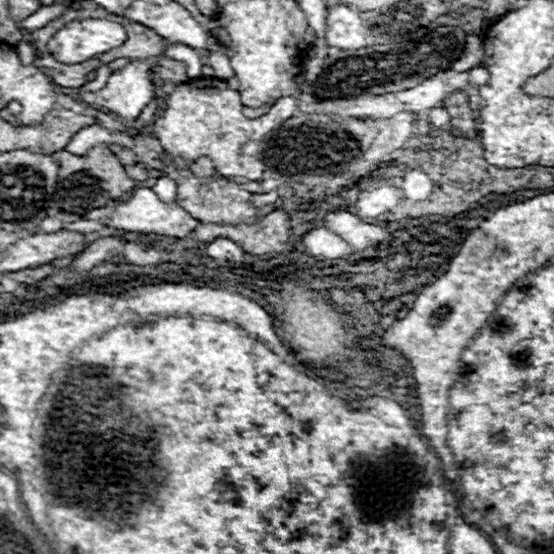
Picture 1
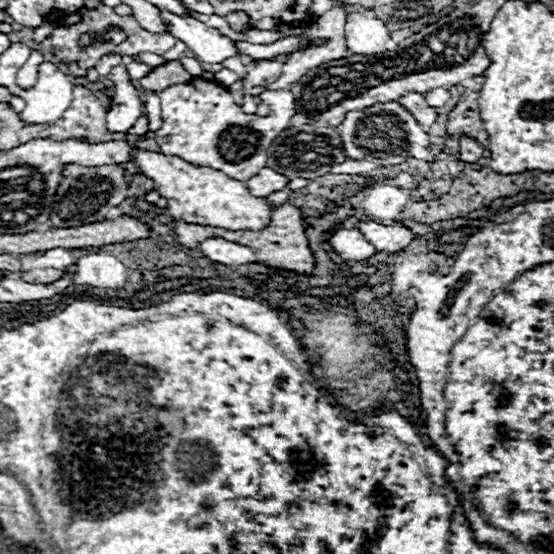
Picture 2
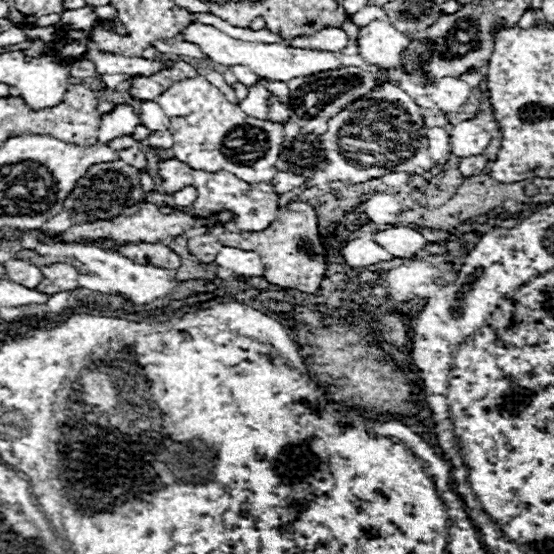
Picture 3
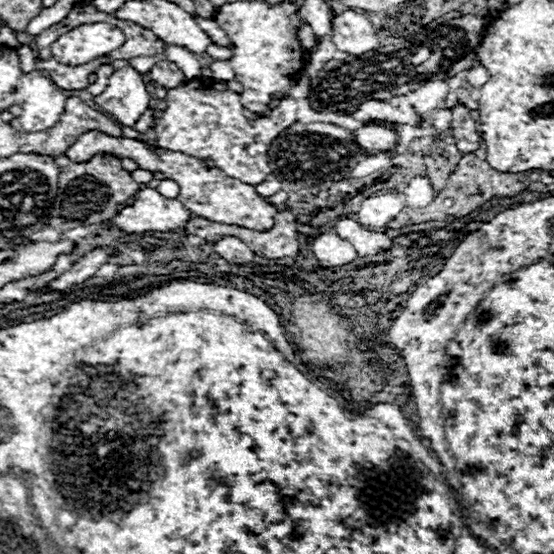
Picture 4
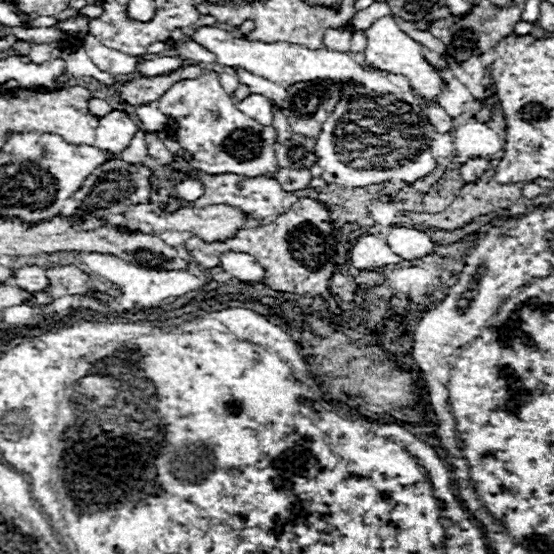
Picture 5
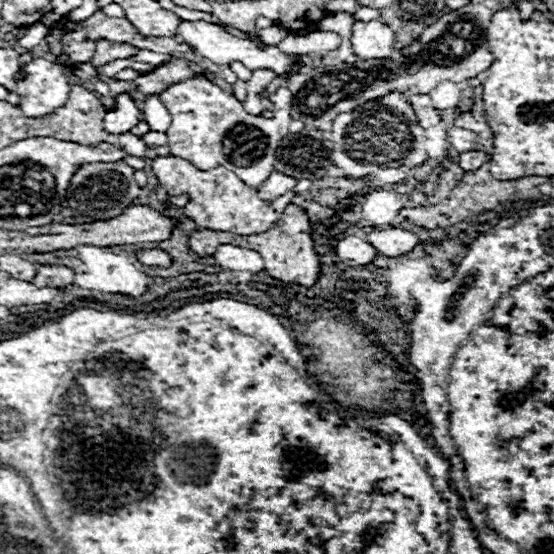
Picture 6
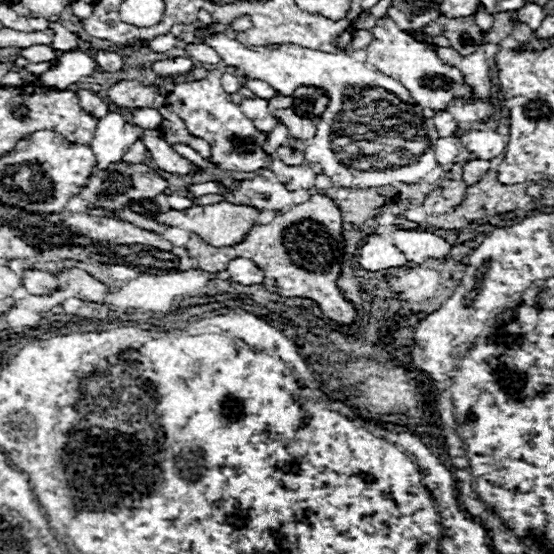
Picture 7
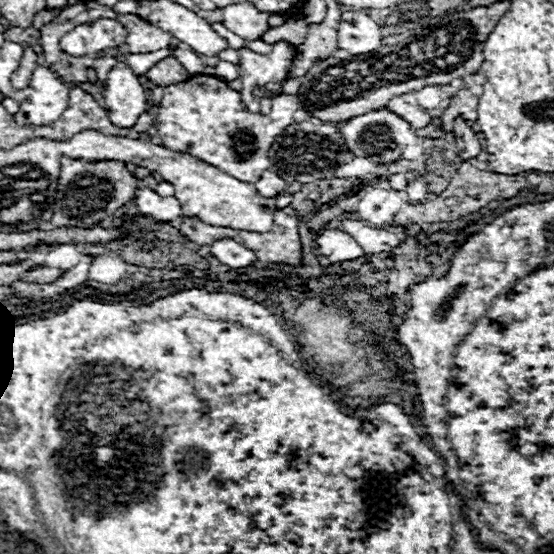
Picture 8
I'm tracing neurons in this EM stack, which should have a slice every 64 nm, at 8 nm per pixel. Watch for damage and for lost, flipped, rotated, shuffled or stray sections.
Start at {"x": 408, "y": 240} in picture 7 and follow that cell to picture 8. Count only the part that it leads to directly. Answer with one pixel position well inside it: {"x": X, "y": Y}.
{"x": 373, "y": 240}

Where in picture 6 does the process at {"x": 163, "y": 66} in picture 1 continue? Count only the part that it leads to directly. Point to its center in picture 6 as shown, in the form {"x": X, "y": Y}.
{"x": 176, "y": 71}

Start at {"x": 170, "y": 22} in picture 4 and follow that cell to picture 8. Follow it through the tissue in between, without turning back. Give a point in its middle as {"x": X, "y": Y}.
{"x": 186, "y": 26}

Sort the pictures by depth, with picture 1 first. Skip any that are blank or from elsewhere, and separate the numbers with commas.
1, 4, 8, 2, 6, 3, 5, 7

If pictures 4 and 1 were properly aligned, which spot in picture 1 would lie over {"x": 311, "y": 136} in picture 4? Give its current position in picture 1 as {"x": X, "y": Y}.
{"x": 307, "y": 131}

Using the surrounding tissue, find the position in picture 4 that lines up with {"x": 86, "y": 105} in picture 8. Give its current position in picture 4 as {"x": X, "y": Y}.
{"x": 85, "y": 110}

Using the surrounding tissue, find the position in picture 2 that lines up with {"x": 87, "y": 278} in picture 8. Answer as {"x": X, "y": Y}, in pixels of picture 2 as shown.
{"x": 81, "y": 277}

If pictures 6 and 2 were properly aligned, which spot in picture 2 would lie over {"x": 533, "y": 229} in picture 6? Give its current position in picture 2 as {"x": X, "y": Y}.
{"x": 533, "y": 225}

